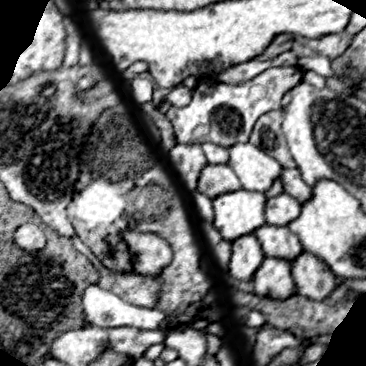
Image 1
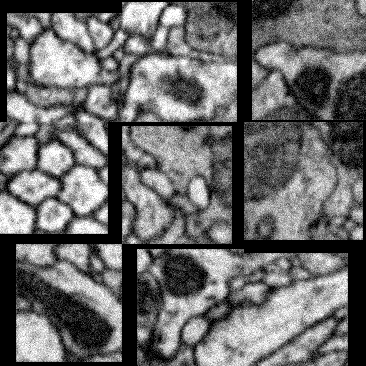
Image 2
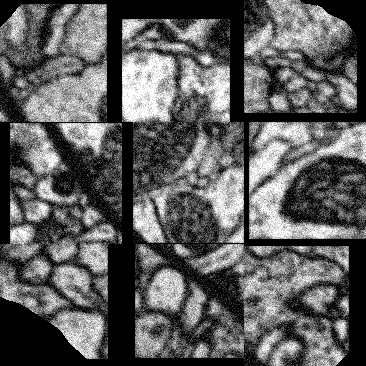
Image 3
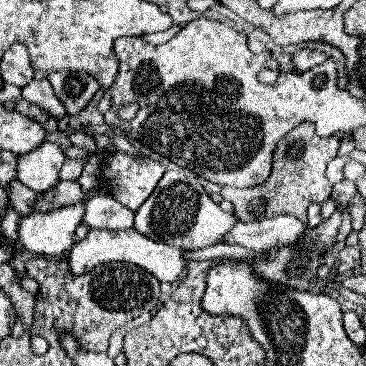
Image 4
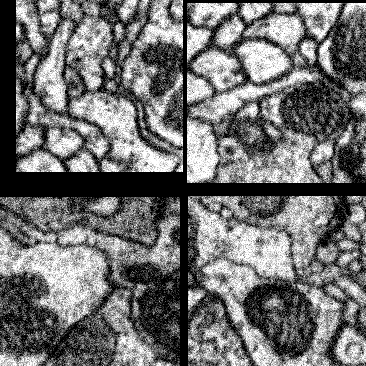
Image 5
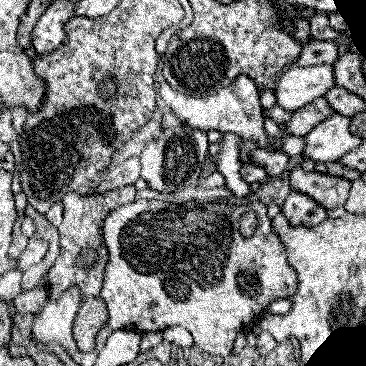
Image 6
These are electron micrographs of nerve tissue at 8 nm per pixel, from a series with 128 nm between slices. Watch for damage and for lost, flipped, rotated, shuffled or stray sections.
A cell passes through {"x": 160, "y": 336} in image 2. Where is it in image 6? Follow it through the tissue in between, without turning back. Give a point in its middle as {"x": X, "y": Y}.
{"x": 173, "y": 162}

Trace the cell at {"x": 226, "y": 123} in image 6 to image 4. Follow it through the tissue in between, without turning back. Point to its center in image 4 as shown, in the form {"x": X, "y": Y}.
{"x": 168, "y": 264}

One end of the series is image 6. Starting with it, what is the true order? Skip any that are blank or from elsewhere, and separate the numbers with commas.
6, 4, 3, 5, 2, 1

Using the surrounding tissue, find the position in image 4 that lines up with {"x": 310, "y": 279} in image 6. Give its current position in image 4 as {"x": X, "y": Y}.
{"x": 96, "y": 41}

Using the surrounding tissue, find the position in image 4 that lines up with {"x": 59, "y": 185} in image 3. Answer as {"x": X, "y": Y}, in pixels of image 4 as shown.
{"x": 67, "y": 78}

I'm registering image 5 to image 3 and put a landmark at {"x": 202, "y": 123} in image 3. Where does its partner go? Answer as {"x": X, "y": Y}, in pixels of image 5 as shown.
{"x": 65, "y": 356}

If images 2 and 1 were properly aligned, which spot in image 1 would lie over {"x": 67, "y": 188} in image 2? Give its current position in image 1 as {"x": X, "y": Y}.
{"x": 256, "y": 238}

